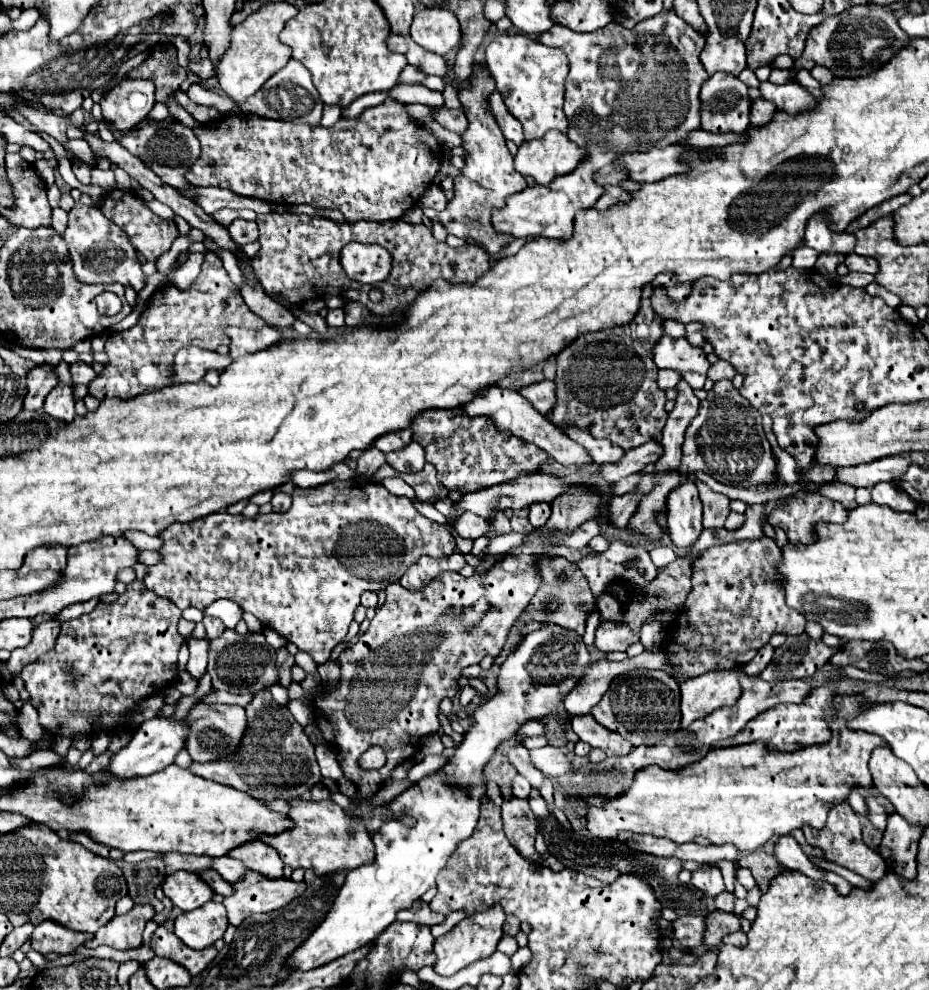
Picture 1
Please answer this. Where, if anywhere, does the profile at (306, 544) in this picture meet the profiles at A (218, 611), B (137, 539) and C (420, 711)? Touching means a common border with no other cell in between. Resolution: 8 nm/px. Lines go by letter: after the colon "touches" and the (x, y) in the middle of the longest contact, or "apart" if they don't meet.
A: touches (226, 599)
B: touches (161, 543)
C: touches (390, 583)

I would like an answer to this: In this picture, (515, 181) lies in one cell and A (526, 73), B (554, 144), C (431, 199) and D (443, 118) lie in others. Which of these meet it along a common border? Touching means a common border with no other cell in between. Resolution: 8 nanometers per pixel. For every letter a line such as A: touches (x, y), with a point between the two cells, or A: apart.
A: touches (493, 78)
B: touches (517, 169)
C: touches (434, 208)
D: touches (466, 119)

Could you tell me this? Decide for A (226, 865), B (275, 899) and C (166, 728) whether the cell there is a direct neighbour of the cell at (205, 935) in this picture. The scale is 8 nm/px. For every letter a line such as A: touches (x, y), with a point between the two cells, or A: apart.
A: apart
B: touches (226, 911)
C: apart

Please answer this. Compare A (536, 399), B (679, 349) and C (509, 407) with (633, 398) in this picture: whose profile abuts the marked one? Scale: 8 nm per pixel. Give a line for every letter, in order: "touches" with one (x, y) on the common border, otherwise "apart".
A: touches (555, 396)
B: touches (654, 346)
C: touches (553, 423)

